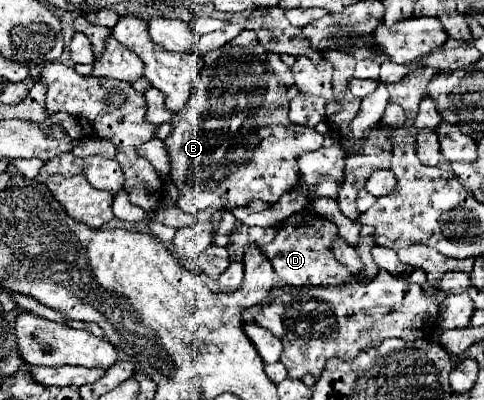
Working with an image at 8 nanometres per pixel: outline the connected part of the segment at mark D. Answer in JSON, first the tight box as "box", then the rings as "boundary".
{"box":[263,214,379,286],"boundary":[[[299,214],[287,218],[277,228],[277,234],[271,244],[263,246],[263,254],[273,264],[277,276],[285,280],[291,286],[335,286],[335,284],[353,284],[353,282],[367,282],[373,280],[379,272],[377,264],[373,264],[373,238],[371,236],[359,236],[359,242],[353,246],[355,252],[361,256],[361,262],[365,264],[365,272],[361,276],[349,276],[349,268],[341,266],[337,258],[333,258],[333,248],[329,250],[329,244],[337,240],[337,228],[335,224],[327,222],[326,218],[317,216],[304,217],[299,222]]]}

